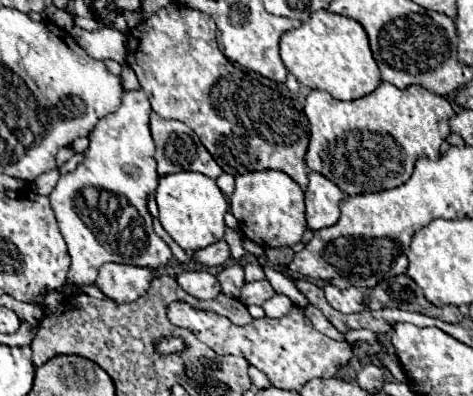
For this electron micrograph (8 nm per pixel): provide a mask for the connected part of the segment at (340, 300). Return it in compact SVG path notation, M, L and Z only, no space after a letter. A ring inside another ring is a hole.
M326 284L324 286L324 294L326 294L326 300L330 302L332 308L336 308L338 312L344 312L344 314L350 314L350 312L360 312L364 310L364 302L362 302L362 292L356 290L356 288L350 288L350 290L340 290L336 288L334 284Z

